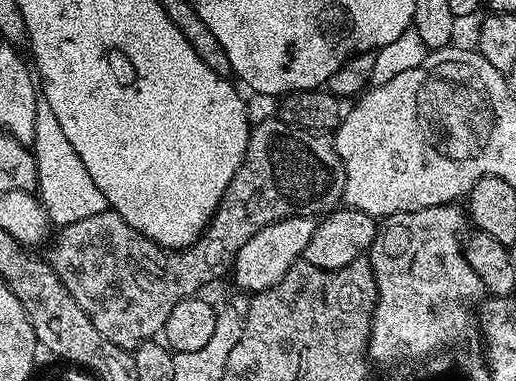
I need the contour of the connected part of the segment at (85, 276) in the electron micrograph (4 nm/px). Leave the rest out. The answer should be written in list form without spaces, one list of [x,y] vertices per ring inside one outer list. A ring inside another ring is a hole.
[[[274,119],[261,122],[249,130],[247,151],[243,163],[235,171],[223,199],[217,204],[209,226],[201,232],[201,238],[185,249],[164,249],[147,239],[135,227],[131,227],[118,213],[106,211],[79,219],[79,223],[60,226],[48,246],[47,260],[59,275],[63,287],[83,307],[87,319],[111,343],[121,349],[134,350],[144,341],[154,340],[164,330],[167,318],[175,308],[175,303],[198,296],[204,285],[217,281],[233,268],[233,261],[239,255],[243,243],[251,239],[263,227],[281,221],[285,217],[311,217],[324,215],[340,206],[345,196],[345,168],[328,136],[312,133],[289,125],[286,121]]]

